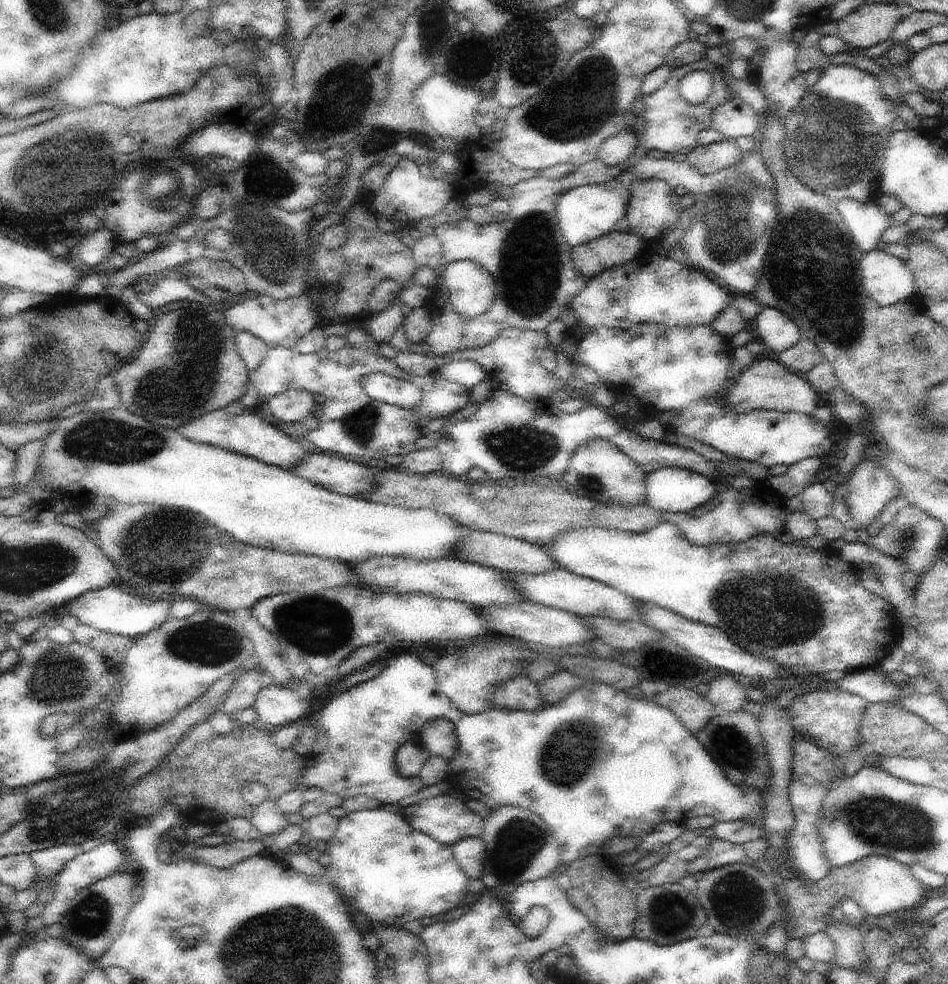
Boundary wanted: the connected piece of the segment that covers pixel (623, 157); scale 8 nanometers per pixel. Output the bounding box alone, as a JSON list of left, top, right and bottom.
[598,129,638,166]

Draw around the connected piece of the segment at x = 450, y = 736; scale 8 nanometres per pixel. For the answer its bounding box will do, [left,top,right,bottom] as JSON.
[420,717,458,760]

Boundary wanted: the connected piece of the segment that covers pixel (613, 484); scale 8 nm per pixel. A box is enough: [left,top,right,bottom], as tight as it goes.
[562,439,647,507]

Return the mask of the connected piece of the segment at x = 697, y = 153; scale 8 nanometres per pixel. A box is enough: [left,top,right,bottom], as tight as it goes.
[683,139,744,175]

